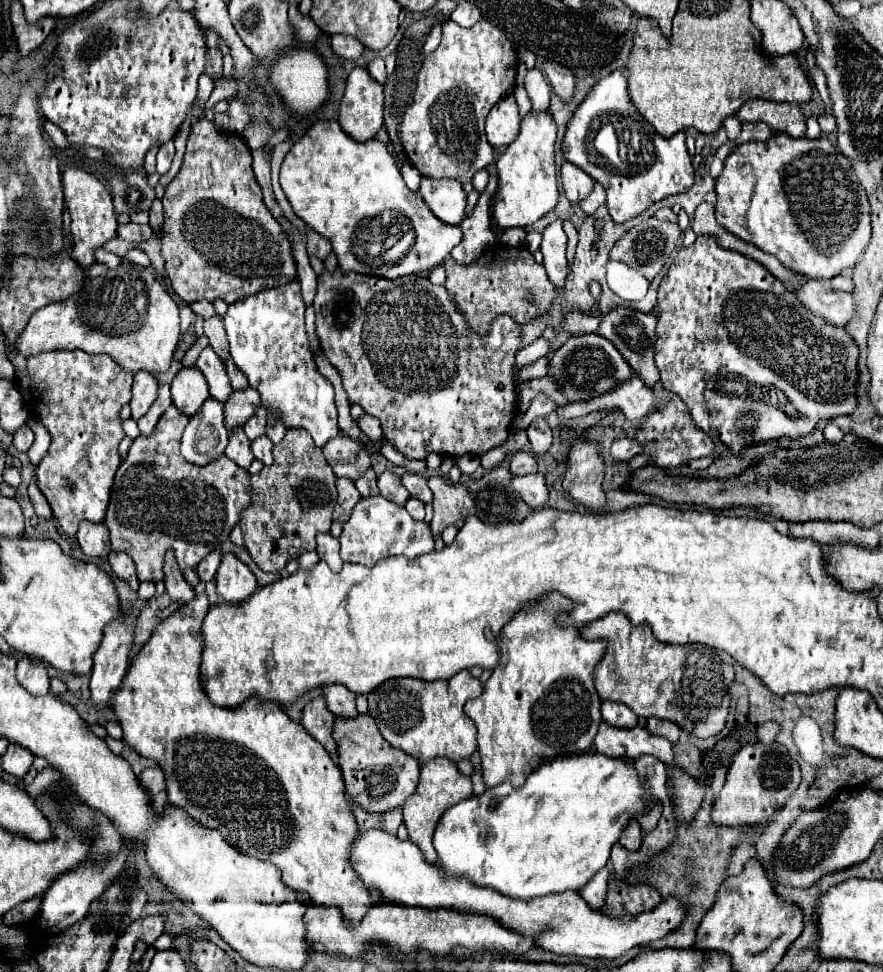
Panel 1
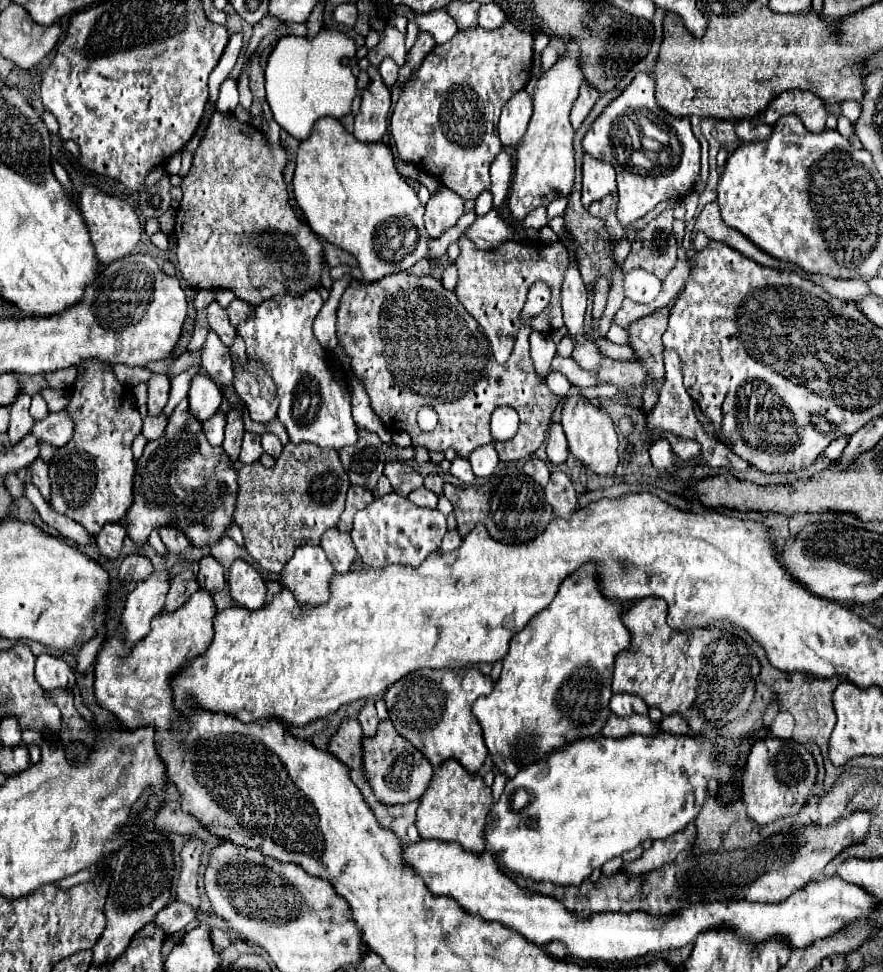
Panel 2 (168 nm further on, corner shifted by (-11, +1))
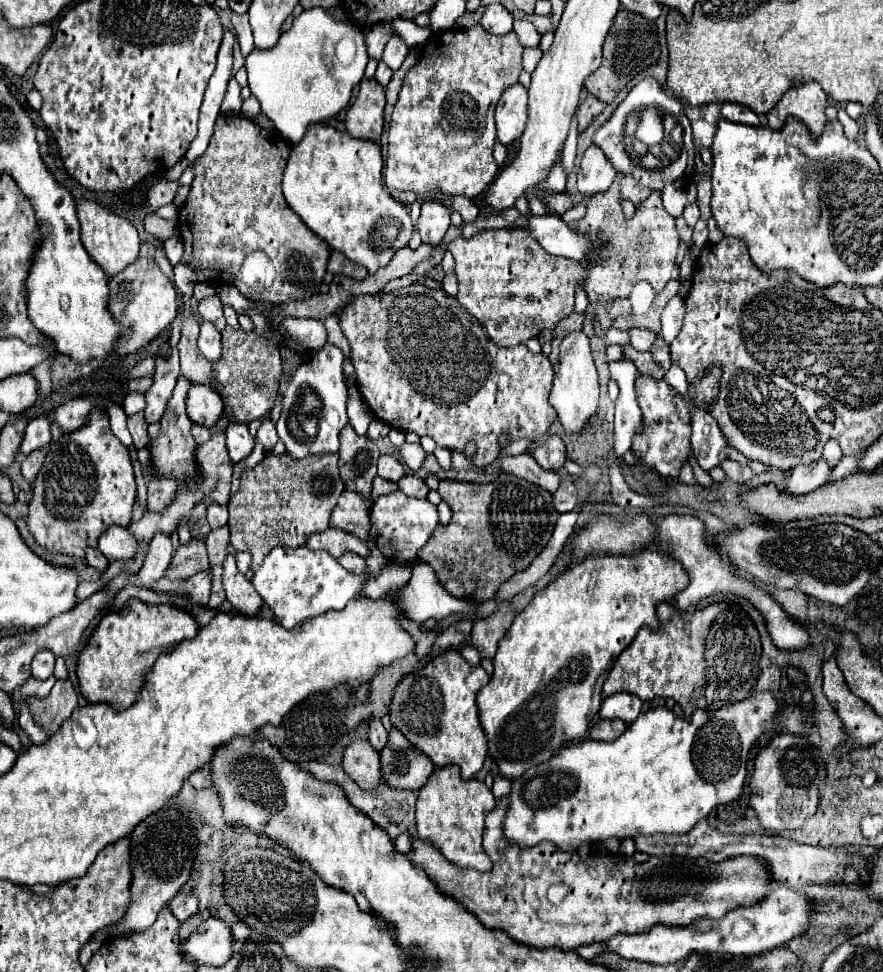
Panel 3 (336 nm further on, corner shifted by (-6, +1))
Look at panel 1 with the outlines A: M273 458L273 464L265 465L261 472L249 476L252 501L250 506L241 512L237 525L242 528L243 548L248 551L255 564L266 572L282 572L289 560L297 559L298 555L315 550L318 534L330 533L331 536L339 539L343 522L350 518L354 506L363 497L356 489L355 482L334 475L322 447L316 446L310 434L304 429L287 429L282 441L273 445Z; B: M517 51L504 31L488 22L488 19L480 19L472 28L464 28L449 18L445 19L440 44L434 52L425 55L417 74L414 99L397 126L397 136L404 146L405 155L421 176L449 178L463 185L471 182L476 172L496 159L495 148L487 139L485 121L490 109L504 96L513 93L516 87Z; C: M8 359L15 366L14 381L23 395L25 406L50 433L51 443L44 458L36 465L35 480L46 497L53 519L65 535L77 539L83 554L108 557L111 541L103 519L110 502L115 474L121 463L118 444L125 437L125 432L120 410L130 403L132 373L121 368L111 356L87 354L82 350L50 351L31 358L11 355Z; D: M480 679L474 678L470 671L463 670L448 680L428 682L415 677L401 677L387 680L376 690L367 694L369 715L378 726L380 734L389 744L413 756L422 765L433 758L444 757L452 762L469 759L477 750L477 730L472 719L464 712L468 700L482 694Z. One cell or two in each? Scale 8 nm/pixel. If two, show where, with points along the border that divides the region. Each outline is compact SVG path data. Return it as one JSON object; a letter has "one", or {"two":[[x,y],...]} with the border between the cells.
{"A":{"two":[[337,478],[334,482],[336,500],[332,510],[329,532]]},"B":"one","C":{"two":[[102,522],[84,520],[78,526],[75,537]]},"D":"one"}

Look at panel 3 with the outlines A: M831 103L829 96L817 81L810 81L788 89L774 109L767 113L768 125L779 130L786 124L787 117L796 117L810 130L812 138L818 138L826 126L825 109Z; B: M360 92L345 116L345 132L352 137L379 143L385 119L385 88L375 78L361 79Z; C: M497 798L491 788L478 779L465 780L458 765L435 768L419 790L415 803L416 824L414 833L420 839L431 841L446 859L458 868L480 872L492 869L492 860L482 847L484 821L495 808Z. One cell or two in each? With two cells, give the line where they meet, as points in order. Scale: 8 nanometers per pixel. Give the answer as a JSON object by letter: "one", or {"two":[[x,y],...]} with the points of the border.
{"A":"one","B":"one","C":"one"}

